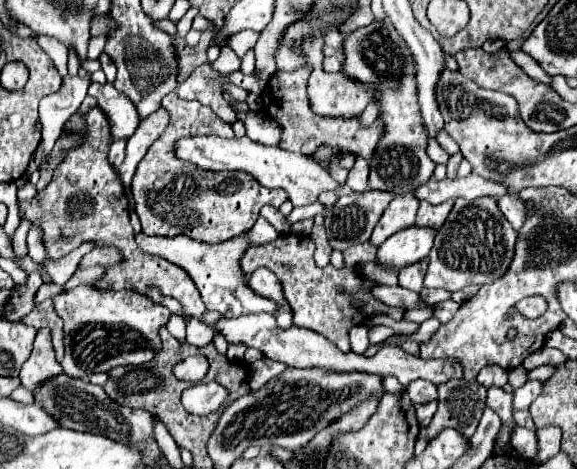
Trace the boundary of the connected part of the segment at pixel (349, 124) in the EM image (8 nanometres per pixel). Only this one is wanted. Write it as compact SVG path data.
M304 66L294 72L282 72L276 74L274 80L266 86L266 92L262 94L264 108L270 112L270 116L282 126L282 144L286 150L298 150L302 154L312 156L320 144L328 144L332 148L350 152L354 156L362 158L372 158L378 142L382 140L384 134L384 124L382 118L378 116L372 126L362 126L360 116L350 116L350 118L332 118L332 116L320 116L310 108L308 100L308 74L310 70Z

